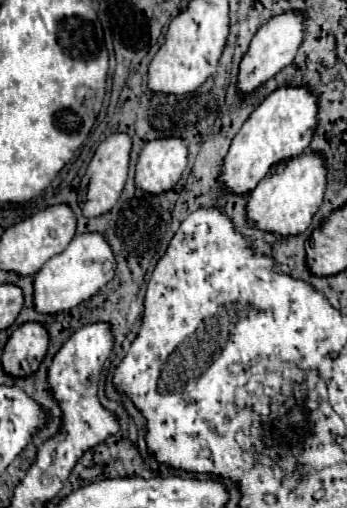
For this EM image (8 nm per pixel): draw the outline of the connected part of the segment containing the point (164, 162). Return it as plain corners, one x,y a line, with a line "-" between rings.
181,139
149,141
135,165
135,185
143,193
159,195
169,191
187,165
187,145

